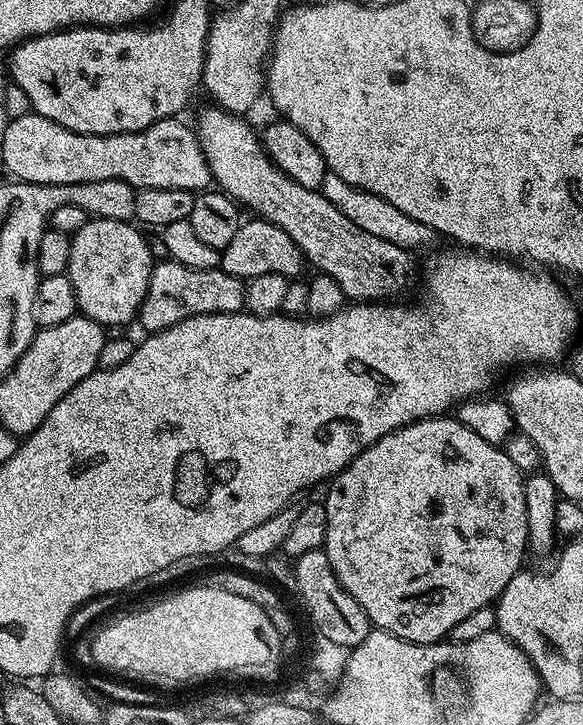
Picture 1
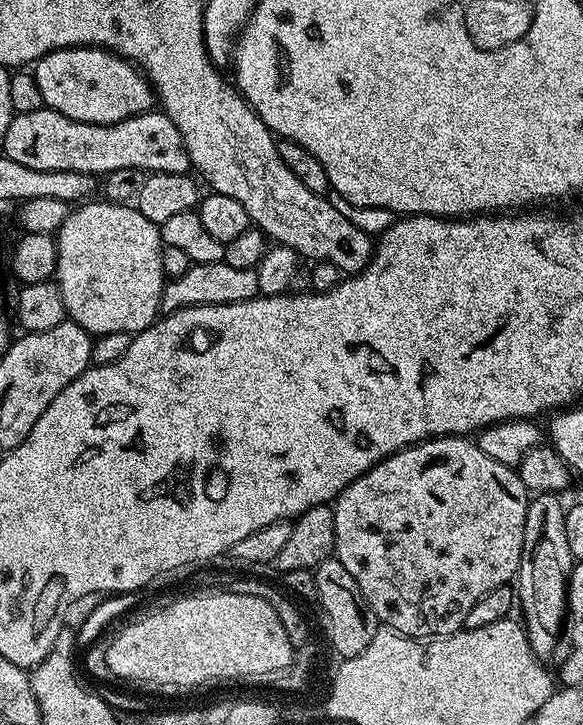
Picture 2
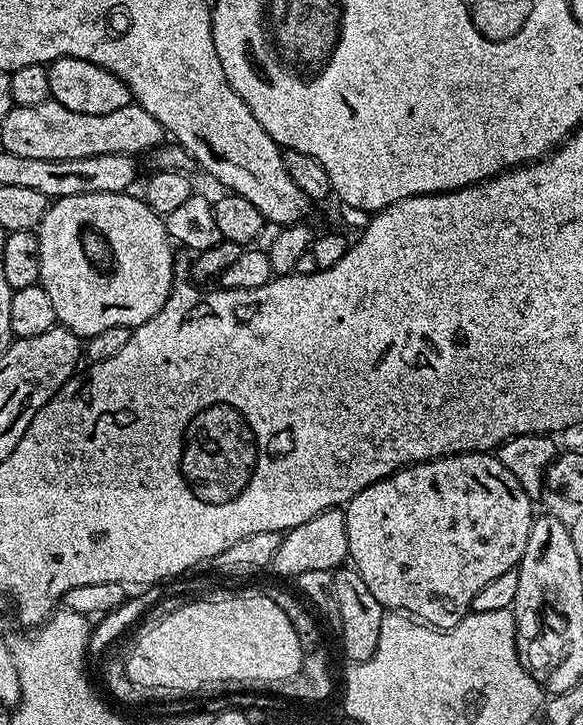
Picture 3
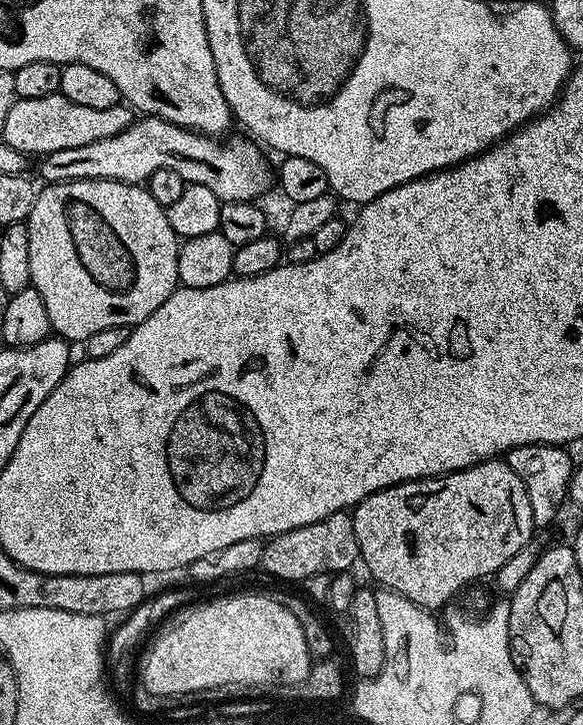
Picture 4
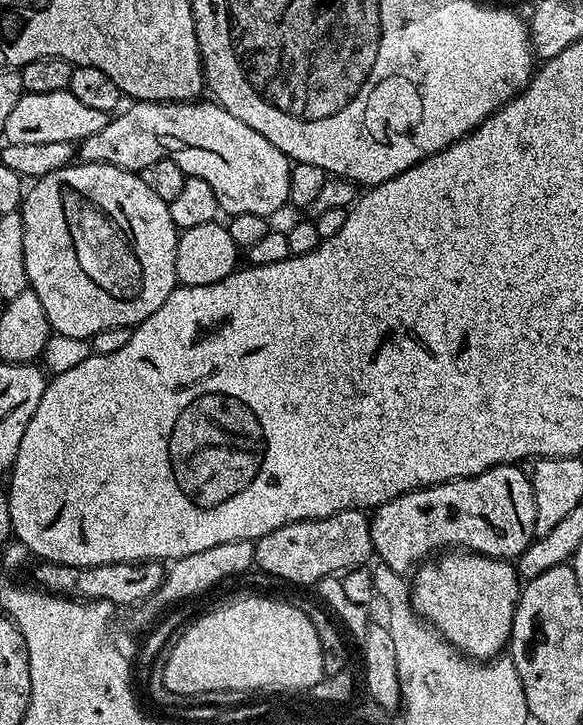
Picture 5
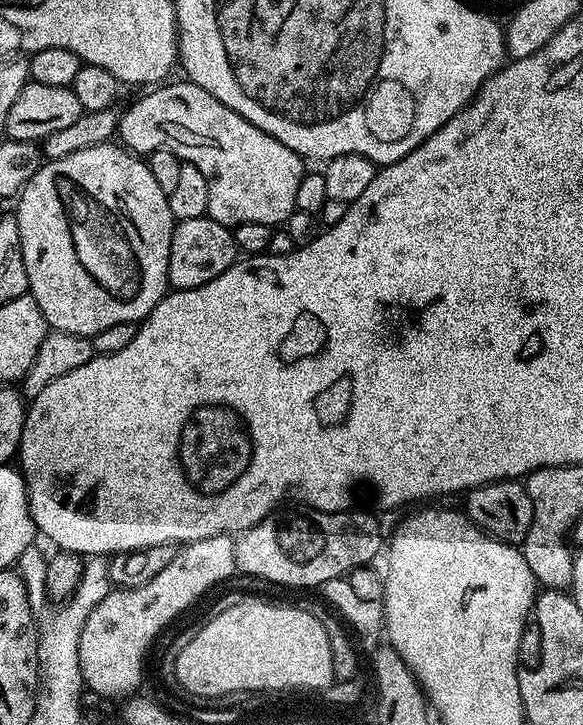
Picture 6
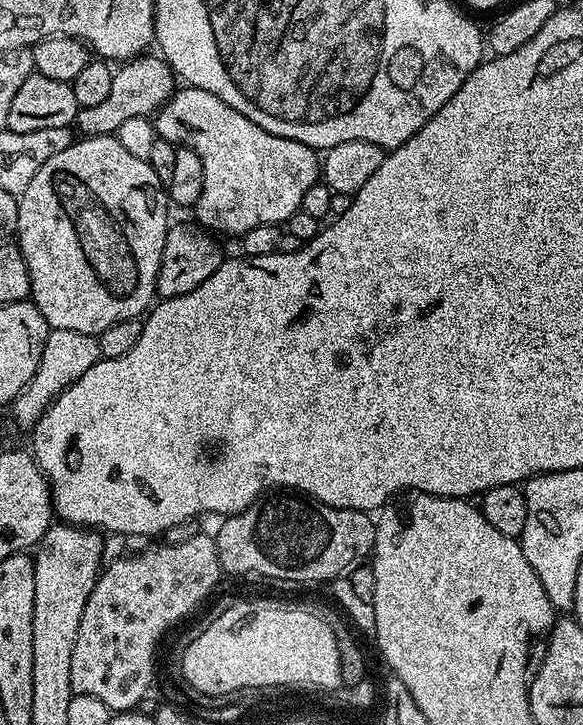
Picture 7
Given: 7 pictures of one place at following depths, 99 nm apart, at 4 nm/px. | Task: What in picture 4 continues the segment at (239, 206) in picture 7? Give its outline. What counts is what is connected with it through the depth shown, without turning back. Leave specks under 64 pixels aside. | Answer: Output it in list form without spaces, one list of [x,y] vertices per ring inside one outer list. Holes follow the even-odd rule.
[[[145,115],[133,119],[130,127],[122,130],[122,134],[100,138],[98,142],[90,142],[87,146],[54,150],[39,161],[41,181],[44,184],[57,184],[71,180],[117,180],[143,185],[150,174],[154,174],[154,170],[175,170],[177,174],[182,174],[187,183],[210,186],[210,190],[214,190],[223,203],[259,201],[259,196],[268,187],[273,187],[273,169],[268,169],[263,154],[259,152],[261,149],[251,139],[227,140],[221,142],[203,136],[201,132],[180,128],[157,116]]]

